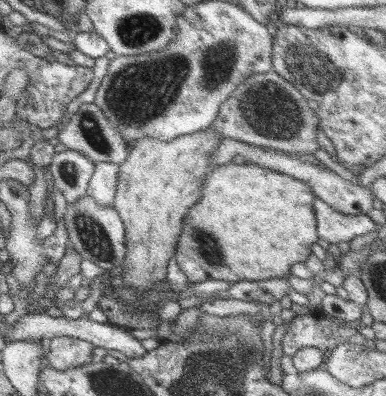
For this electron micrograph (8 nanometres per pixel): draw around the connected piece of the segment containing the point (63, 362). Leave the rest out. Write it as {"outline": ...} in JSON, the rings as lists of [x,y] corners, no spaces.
{"outline":[[[57,337],[49,340],[47,365],[57,372],[93,363],[93,344],[79,338]]]}

